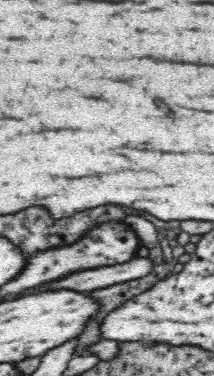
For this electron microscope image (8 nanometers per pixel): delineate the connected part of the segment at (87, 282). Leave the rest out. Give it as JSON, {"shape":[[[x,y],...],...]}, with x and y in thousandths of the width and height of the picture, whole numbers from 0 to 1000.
{"shape":[[[626,686],[598,702],[551,702],[523,713],[449,713],[430,723],[364,723],[346,734],[318,734],[318,745],[280,745],[262,766],[355,766],[355,777],[421,777],[607,745],[673,739],[710,729],[710,697],[692,686]]]}

